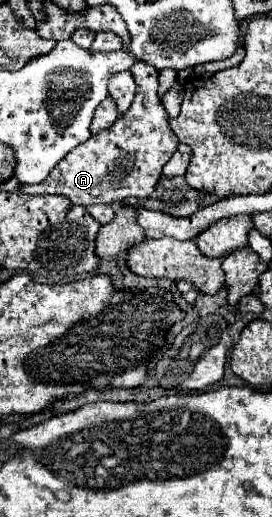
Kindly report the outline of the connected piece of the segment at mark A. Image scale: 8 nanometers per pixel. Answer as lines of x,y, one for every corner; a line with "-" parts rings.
134,63
130,73
138,85
136,99
130,111
110,129
92,135
82,147
76,147
62,159
58,167
40,185
22,185
26,195
64,195
76,205
116,203
126,197
146,199
152,195
162,167
170,161
178,147
178,137
172,135
166,111
158,99
158,71
146,63

